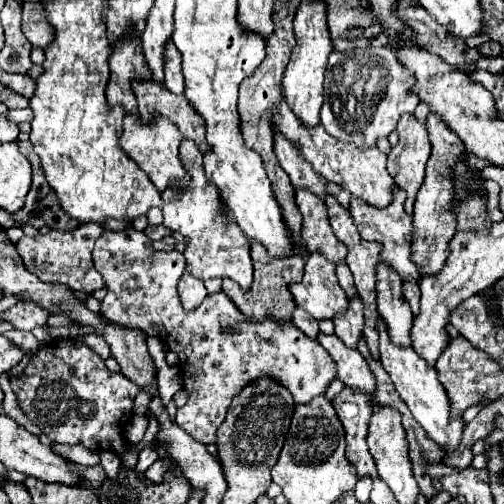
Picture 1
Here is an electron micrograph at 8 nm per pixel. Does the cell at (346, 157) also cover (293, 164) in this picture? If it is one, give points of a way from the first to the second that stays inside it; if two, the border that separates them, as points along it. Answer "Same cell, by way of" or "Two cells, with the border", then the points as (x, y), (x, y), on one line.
Two cells, with the border (293, 145), (299, 150), (299, 155), (303, 155), (303, 159), (310, 163), (311, 167), (320, 176), (323, 176), (323, 179), (327, 180)

